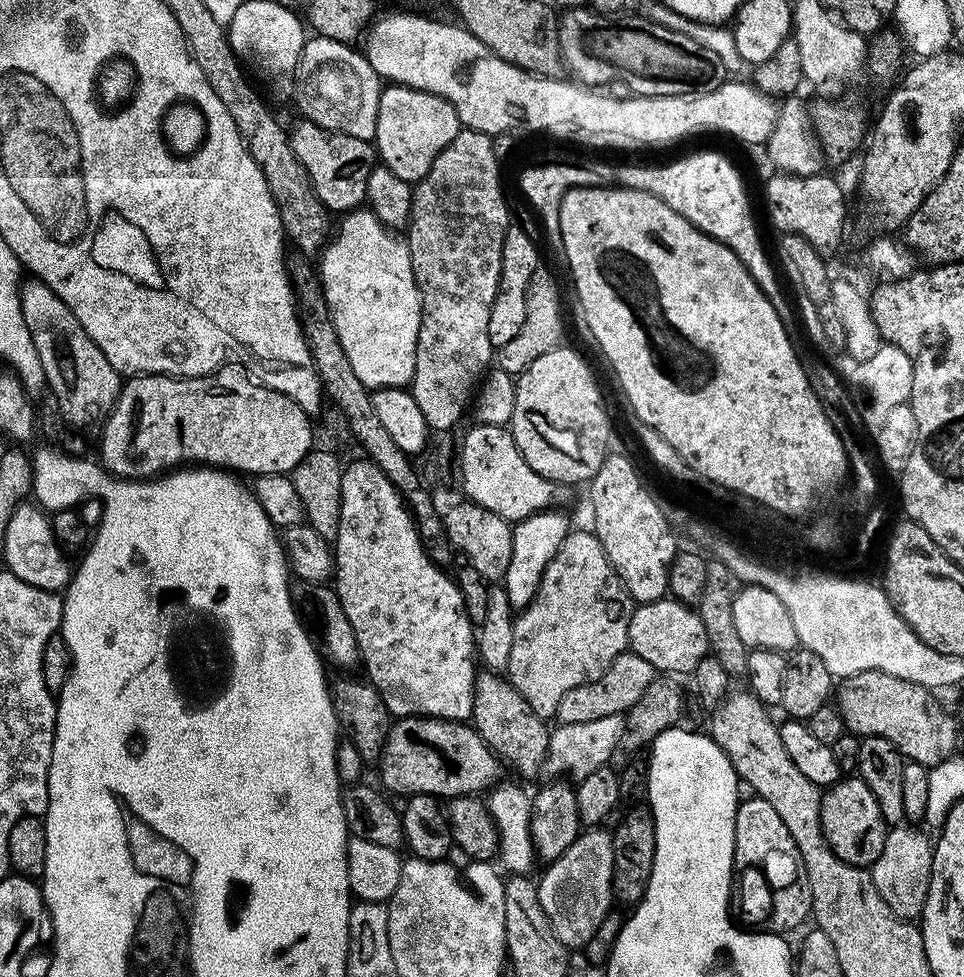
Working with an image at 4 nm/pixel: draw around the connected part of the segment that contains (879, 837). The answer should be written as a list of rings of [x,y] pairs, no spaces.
[[[841,778],[821,795],[820,801],[822,802],[820,821],[830,850],[838,854],[842,862],[850,862],[859,868],[868,868],[872,865],[878,854],[882,854],[882,846],[886,846],[890,826],[882,818],[882,810],[878,810],[878,798],[870,794],[870,786],[866,786],[866,782],[862,782],[859,778]]]

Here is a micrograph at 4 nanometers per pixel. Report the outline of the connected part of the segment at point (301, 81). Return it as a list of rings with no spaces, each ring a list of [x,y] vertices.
[[[319,34],[305,39],[302,58],[290,85],[296,95],[296,108],[303,119],[328,132],[375,141],[382,81],[363,51],[356,49],[355,52],[352,47],[351,43]]]

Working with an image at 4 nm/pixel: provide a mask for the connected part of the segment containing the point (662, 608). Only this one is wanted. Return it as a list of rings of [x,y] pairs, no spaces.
[[[673,598],[633,607],[628,627],[628,647],[631,652],[638,654],[638,658],[646,658],[652,669],[660,674],[692,674],[698,662],[710,652],[706,628],[697,609]]]

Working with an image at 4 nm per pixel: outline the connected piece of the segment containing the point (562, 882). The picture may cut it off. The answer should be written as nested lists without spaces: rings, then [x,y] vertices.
[[[596,826],[591,830],[581,831],[579,838],[558,858],[553,864],[547,865],[541,874],[540,880],[536,884],[536,893],[538,902],[554,930],[554,934],[564,943],[569,950],[583,949],[585,944],[594,938],[598,926],[610,915],[611,904],[614,904],[614,893],[612,879],[615,870],[615,848],[612,841],[613,833],[605,830],[603,827]]]

